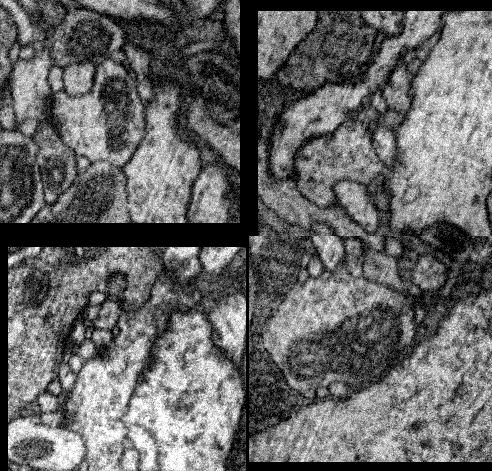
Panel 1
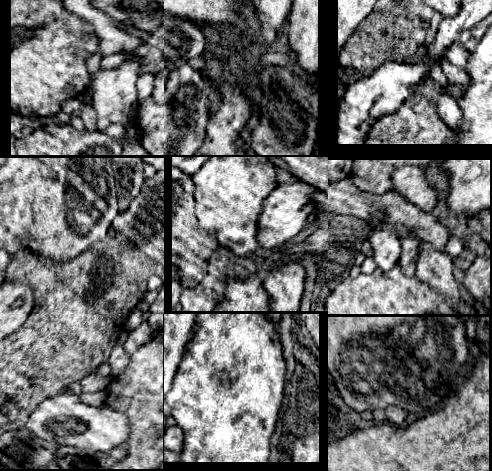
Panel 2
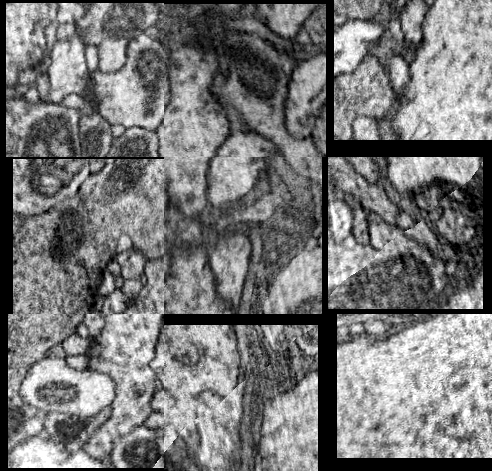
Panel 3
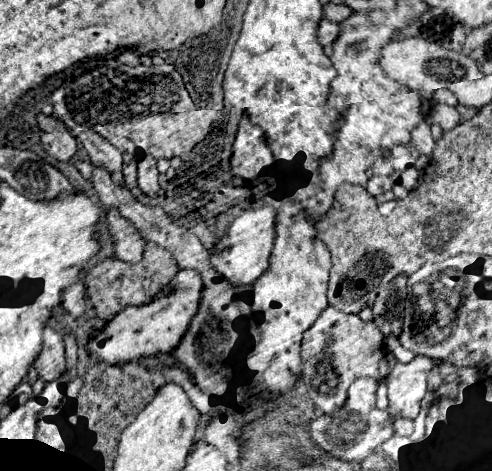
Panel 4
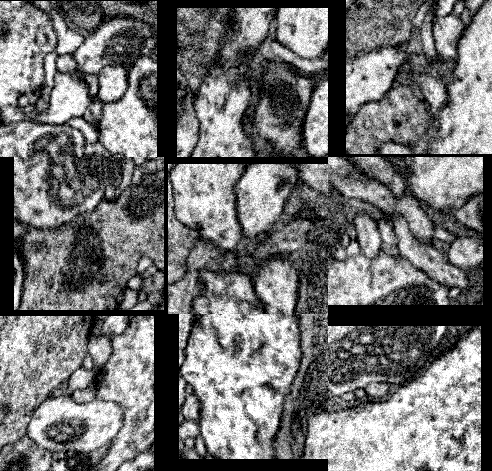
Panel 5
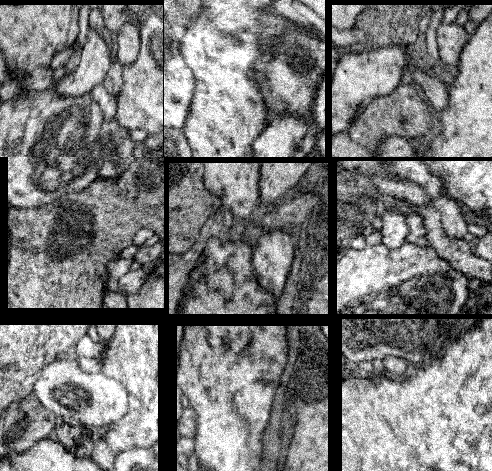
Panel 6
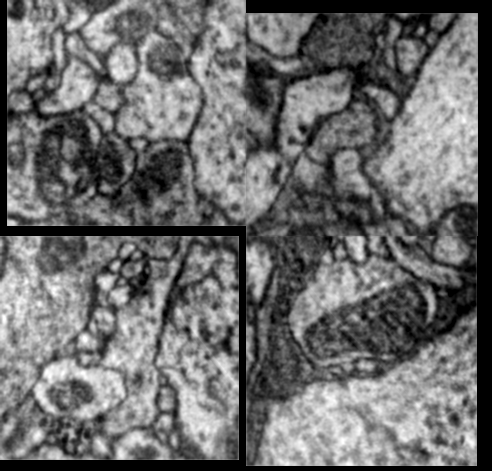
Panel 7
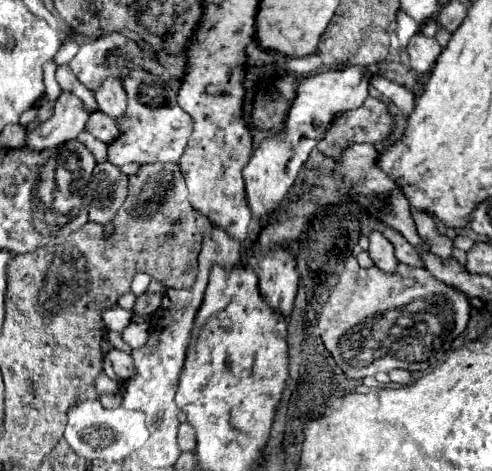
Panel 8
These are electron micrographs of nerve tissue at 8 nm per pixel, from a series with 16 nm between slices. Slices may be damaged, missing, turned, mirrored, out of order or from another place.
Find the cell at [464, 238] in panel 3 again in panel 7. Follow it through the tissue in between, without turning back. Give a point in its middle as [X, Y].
[451, 249]

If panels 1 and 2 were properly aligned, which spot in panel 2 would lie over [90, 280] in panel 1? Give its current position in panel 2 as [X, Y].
[149, 265]

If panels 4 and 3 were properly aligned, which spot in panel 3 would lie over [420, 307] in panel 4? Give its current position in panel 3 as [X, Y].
[65, 149]

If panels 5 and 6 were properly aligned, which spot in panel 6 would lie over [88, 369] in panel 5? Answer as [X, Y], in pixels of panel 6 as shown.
[94, 340]

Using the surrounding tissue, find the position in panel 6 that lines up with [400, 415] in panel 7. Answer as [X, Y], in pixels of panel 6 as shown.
[424, 435]

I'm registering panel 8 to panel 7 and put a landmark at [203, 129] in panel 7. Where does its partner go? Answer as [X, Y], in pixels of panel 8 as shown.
[194, 151]

